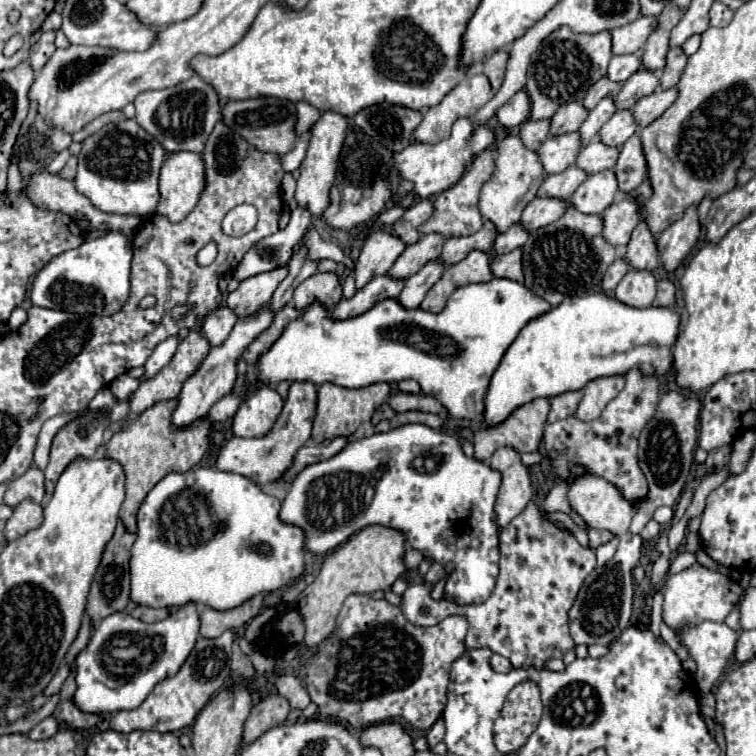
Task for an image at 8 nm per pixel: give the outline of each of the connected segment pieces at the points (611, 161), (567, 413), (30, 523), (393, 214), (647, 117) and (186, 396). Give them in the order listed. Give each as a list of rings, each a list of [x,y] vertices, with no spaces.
[[[595,139],[591,141],[591,145],[585,145],[581,149],[577,157],[577,167],[593,175],[603,169],[613,169],[617,157],[619,157],[619,147],[609,147],[609,145],[603,145],[599,139]]]
[[[569,391],[569,393],[563,393],[563,395],[557,395],[557,397],[551,397],[551,411],[549,411],[549,417],[547,421],[553,423],[553,421],[559,421],[559,419],[565,419],[565,417],[571,417],[579,405],[583,397],[583,391]]]
[[[31,499],[21,501],[21,503],[13,509],[11,519],[7,521],[5,539],[7,539],[7,541],[13,541],[13,539],[21,537],[23,533],[27,533],[27,531],[31,531],[31,529],[37,529],[41,523],[43,523],[43,507],[37,505],[35,501],[31,501]]]
[[[389,209],[389,211],[383,211],[377,221],[379,221],[381,225],[385,225],[385,227],[391,227],[403,213],[405,213],[405,209]]]
[[[671,87],[671,89],[657,89],[653,91],[651,95],[647,97],[641,97],[637,101],[637,105],[633,107],[633,115],[635,115],[635,121],[639,127],[645,127],[649,125],[653,119],[661,117],[673,103],[675,103],[675,97],[679,95],[677,87]]]
[[[265,309],[265,311],[259,311],[259,315],[253,317],[253,319],[247,319],[247,321],[245,321],[245,319],[239,319],[239,321],[235,323],[233,331],[229,333],[227,341],[225,341],[223,345],[211,347],[209,355],[201,361],[199,369],[183,383],[183,389],[181,389],[179,397],[177,397],[177,407],[175,407],[173,413],[171,413],[171,423],[173,423],[173,427],[185,429],[185,427],[191,427],[195,421],[205,419],[207,413],[209,413],[209,409],[211,409],[219,399],[223,399],[225,395],[231,393],[233,383],[235,383],[235,377],[237,377],[237,371],[235,371],[237,359],[239,359],[241,353],[247,349],[247,345],[249,345],[259,333],[263,333],[263,331],[271,325],[273,315],[275,315],[275,313],[273,313],[271,309]]]

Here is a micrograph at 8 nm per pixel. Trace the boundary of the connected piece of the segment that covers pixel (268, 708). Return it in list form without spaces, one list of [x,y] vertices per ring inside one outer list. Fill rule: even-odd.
[[[279,695],[261,699],[249,713],[245,725],[243,725],[243,745],[253,743],[261,733],[265,733],[271,727],[277,727],[285,721],[285,699]]]

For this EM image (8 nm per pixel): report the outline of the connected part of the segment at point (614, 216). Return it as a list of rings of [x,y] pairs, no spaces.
[[[625,197],[619,203],[613,203],[609,209],[605,209],[603,237],[615,247],[625,247],[639,221],[639,203],[635,199]]]

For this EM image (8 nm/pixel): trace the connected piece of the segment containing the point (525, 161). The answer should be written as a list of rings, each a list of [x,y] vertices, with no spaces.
[[[509,133],[507,137],[503,137],[497,143],[495,151],[497,151],[495,173],[493,173],[493,177],[481,189],[479,209],[481,209],[481,215],[485,219],[493,221],[495,227],[497,227],[497,231],[503,233],[513,223],[517,223],[521,219],[523,209],[537,195],[537,189],[539,189],[539,185],[545,179],[545,169],[543,169],[539,157],[537,157],[537,153],[531,151],[531,149],[527,149],[517,133]]]

